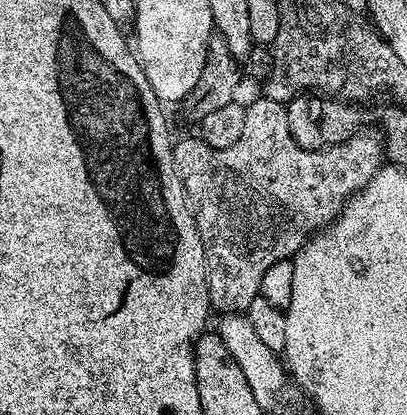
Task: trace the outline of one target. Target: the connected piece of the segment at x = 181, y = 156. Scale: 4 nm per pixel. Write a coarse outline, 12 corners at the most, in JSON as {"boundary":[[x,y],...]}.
{"boundary":[[248,101],[239,142],[173,145],[209,267],[244,313],[263,274],[383,166],[382,133],[295,142]]}

